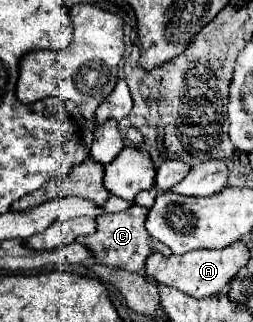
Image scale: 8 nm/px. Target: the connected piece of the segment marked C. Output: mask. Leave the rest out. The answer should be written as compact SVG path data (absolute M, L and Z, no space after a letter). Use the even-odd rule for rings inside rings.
M133 205L121 213L105 213L97 217L97 231L93 235L87 235L83 239L79 239L79 243L83 243L87 249L91 249L91 253L95 255L95 259L103 265L113 265L113 267L121 267L127 269L131 273L139 273L145 267L145 259L159 251L169 255L171 251L165 249L163 243L155 241L147 229L145 229L145 219L147 219L149 209L141 207L141 205Z

